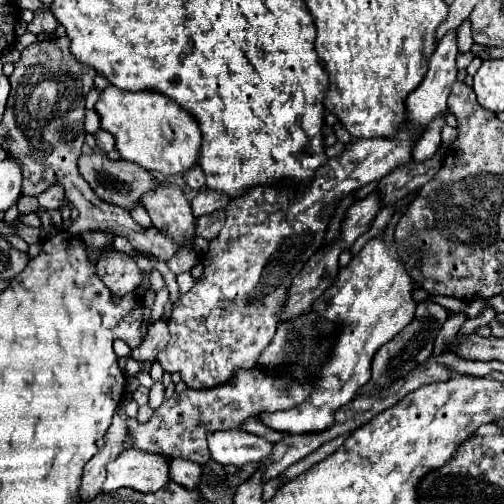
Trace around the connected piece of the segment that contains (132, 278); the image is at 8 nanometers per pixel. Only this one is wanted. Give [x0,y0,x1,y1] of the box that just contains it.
[97,250,143,296]

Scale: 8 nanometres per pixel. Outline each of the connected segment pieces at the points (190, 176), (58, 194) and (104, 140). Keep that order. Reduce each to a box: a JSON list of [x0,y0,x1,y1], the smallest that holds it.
[[183,166,205,190],[37,184,65,210],[95,130,115,152]]

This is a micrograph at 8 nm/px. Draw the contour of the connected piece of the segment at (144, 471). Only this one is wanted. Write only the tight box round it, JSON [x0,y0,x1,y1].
[103,450,169,494]

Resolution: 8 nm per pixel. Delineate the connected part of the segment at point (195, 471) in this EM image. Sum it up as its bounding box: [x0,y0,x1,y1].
[171,458,201,490]

